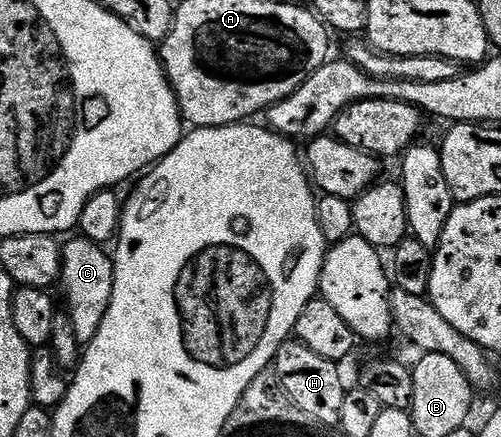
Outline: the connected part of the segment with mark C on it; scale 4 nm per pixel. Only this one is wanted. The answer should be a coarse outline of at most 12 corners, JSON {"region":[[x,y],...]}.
{"region":[[97,242],[61,243],[57,285],[79,344],[96,336],[114,260]]}

